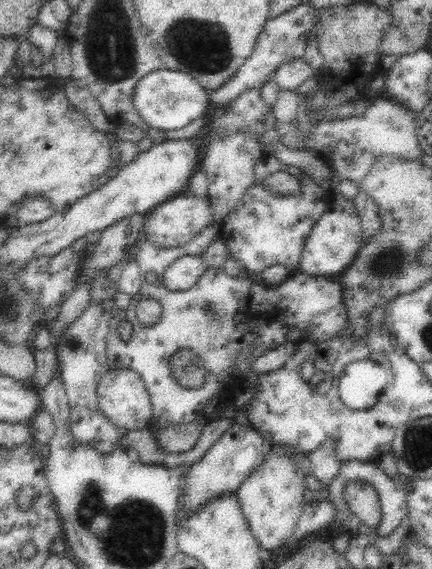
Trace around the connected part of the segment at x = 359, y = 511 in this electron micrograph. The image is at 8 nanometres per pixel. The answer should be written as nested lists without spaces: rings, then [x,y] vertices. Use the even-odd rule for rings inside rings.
[[[352,480],[343,489],[343,502],[352,513],[369,527],[380,522],[382,504],[376,489],[365,480]]]

